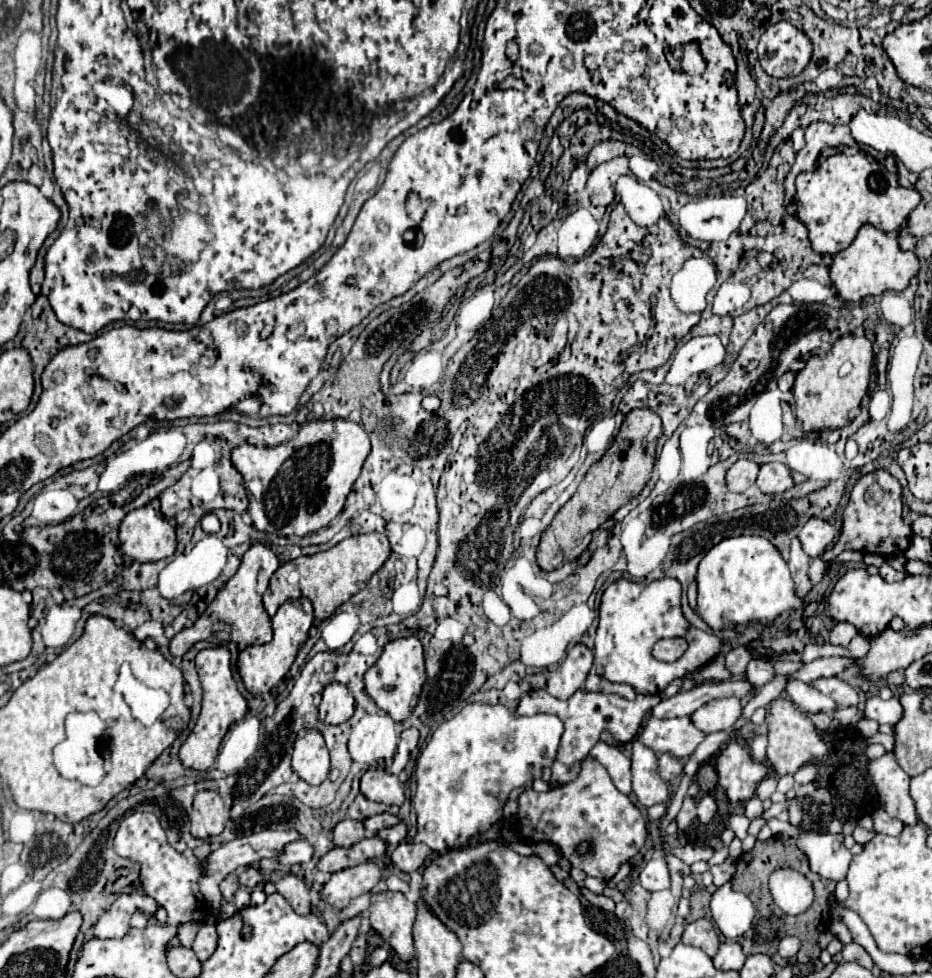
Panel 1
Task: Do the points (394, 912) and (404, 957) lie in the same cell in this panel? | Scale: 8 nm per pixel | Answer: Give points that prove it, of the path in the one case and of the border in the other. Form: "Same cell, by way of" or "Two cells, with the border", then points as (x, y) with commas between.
Same cell, by way of (400, 935)

